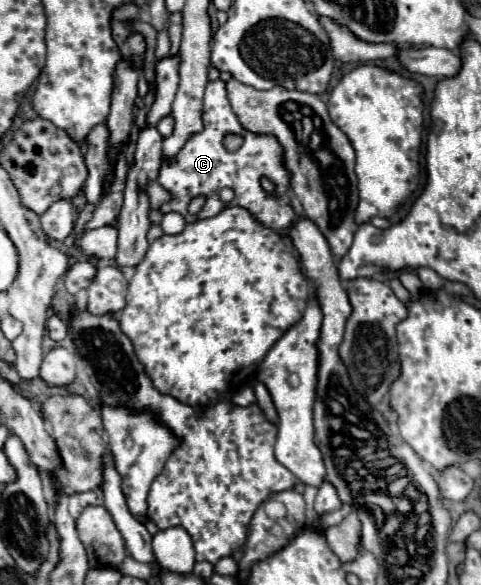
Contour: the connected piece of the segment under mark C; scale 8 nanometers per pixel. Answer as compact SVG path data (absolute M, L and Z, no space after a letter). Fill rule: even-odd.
M221 79L207 83L201 119L203 119L203 131L191 135L187 139L187 143L183 145L183 149L173 159L163 157L163 161L161 161L157 183L165 191L171 193L171 199L167 203L163 203L159 207L159 211L161 213L177 211L185 217L185 221L197 221L197 219L213 217L227 207L227 203L223 203L219 199L219 191L223 187L229 187L229 189L235 191L235 199L229 203L231 207L237 205L237 207L247 209L255 217L255 221L259 221L261 225L265 225L273 231L279 231L281 237L285 241L289 241L287 231L297 221L297 213L291 205L291 187L289 187L291 173L283 163L283 147L279 145L279 141L273 135L251 133L239 123L237 115L233 113L231 105L229 105L225 81L221 81ZM227 133L243 135L245 143L241 145L241 149L231 153L223 147L223 137ZM263 177L269 179L275 185L275 189L271 193L267 193L261 187ZM195 197L205 197L205 205L203 205L199 215L189 215L187 207L189 207L191 199L195 199Z

